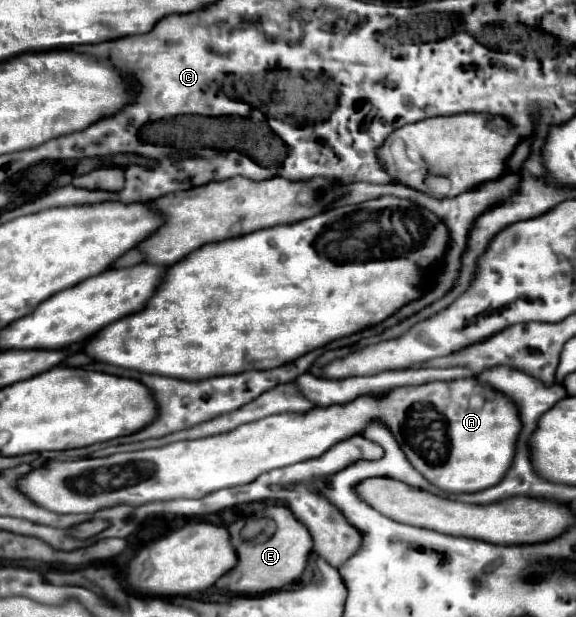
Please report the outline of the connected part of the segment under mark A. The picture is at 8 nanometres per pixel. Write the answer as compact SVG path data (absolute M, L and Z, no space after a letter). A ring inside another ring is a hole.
M468 377L456 381L432 381L424 385L396 387L384 395L362 395L344 405L330 407L314 407L310 413L280 413L270 415L254 423L240 425L238 429L214 437L194 439L194 441L178 441L158 449L134 451L134 453L116 453L104 459L78 459L78 461L48 461L38 469L26 473L18 483L18 491L36 503L42 509L54 513L96 513L98 509L128 503L128 505L144 505L150 501L166 501L166 499L200 499L208 493L214 493L224 487L244 485L254 481L258 475L288 467L312 457L320 457L332 445L350 439L362 433L372 421L382 423L388 431L392 431L400 449L406 453L408 461L414 465L424 479L434 483L438 489L446 493L474 493L488 487L498 485L504 479L506 471L512 465L516 453L516 441L522 431L522 419L518 407L504 393L496 391L488 383Z

